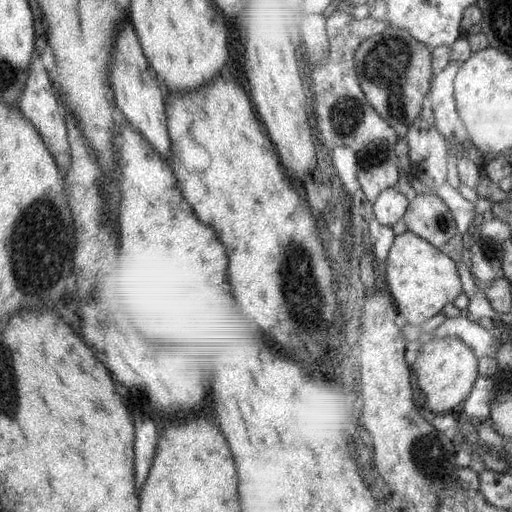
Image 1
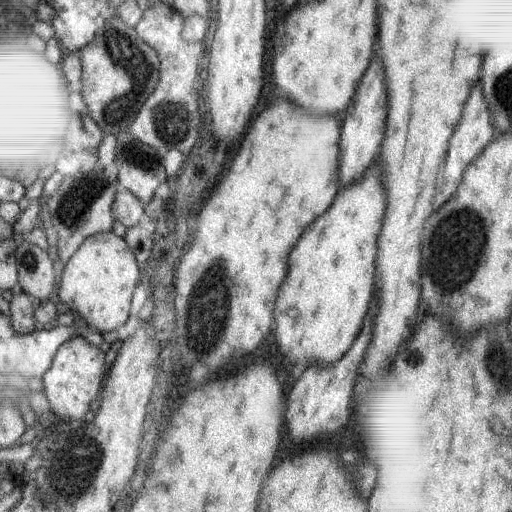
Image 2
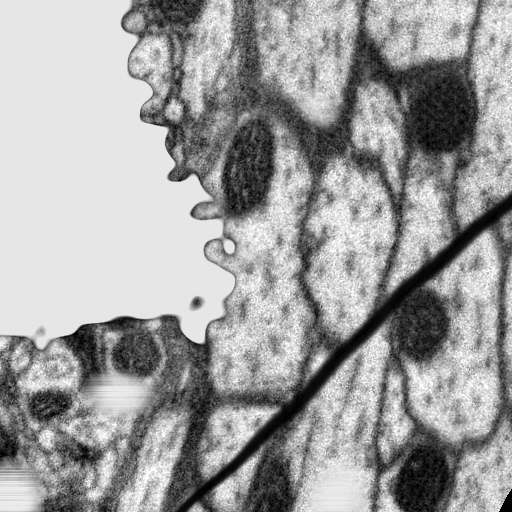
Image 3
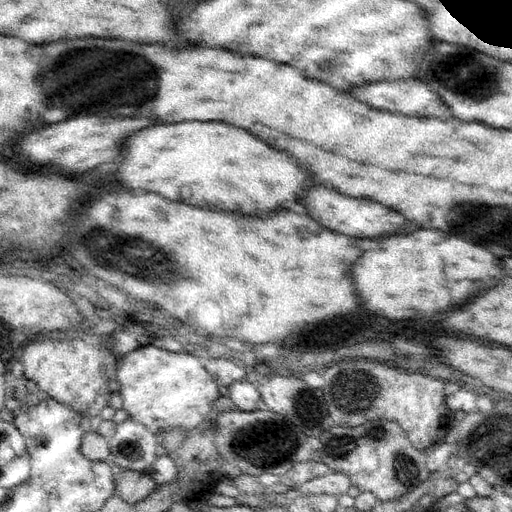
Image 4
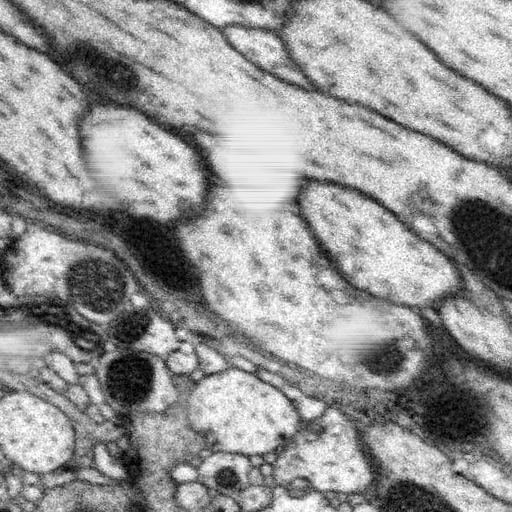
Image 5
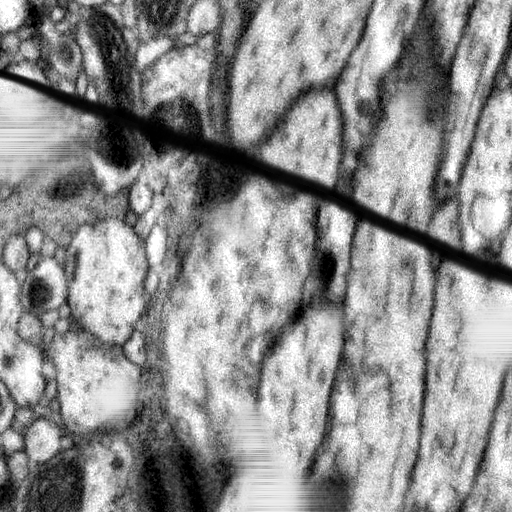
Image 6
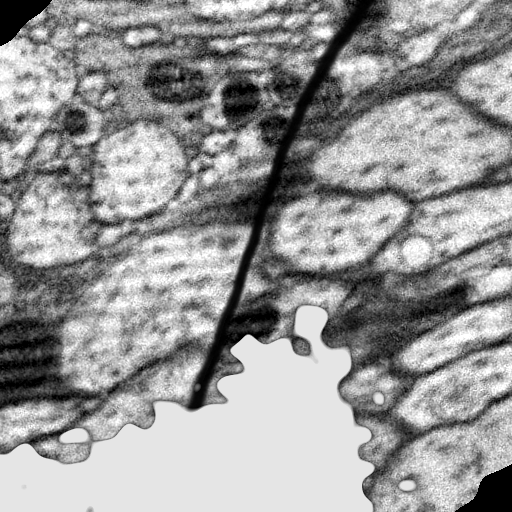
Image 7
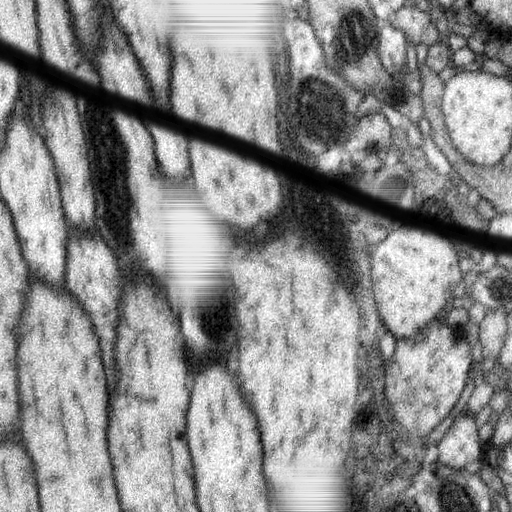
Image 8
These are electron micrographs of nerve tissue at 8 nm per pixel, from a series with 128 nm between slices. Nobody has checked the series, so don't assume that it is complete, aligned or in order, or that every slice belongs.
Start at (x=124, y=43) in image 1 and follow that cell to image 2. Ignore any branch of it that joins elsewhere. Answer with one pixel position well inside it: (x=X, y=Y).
(x=365, y=120)

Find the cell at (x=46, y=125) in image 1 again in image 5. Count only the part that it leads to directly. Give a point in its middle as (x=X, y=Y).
(x=263, y=46)

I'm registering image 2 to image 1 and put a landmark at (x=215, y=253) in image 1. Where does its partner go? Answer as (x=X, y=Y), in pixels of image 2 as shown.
(x=300, y=243)

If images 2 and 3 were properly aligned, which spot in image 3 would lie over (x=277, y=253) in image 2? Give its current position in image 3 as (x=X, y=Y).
(x=285, y=279)

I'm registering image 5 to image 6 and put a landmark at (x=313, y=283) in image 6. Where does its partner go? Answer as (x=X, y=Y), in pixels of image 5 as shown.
(x=310, y=219)

